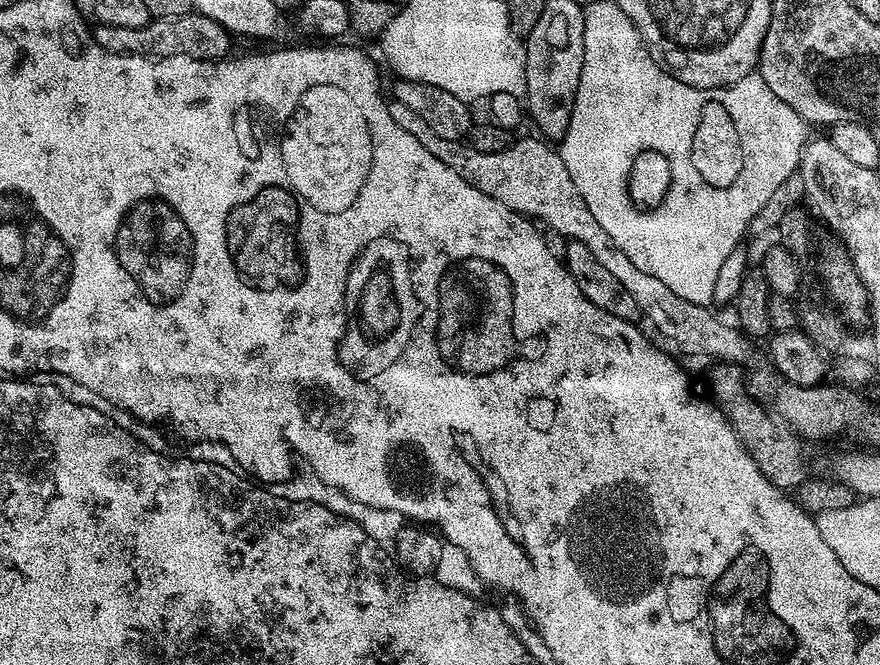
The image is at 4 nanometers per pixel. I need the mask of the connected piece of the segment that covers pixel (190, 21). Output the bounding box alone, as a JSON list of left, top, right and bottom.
[94,11,234,60]

